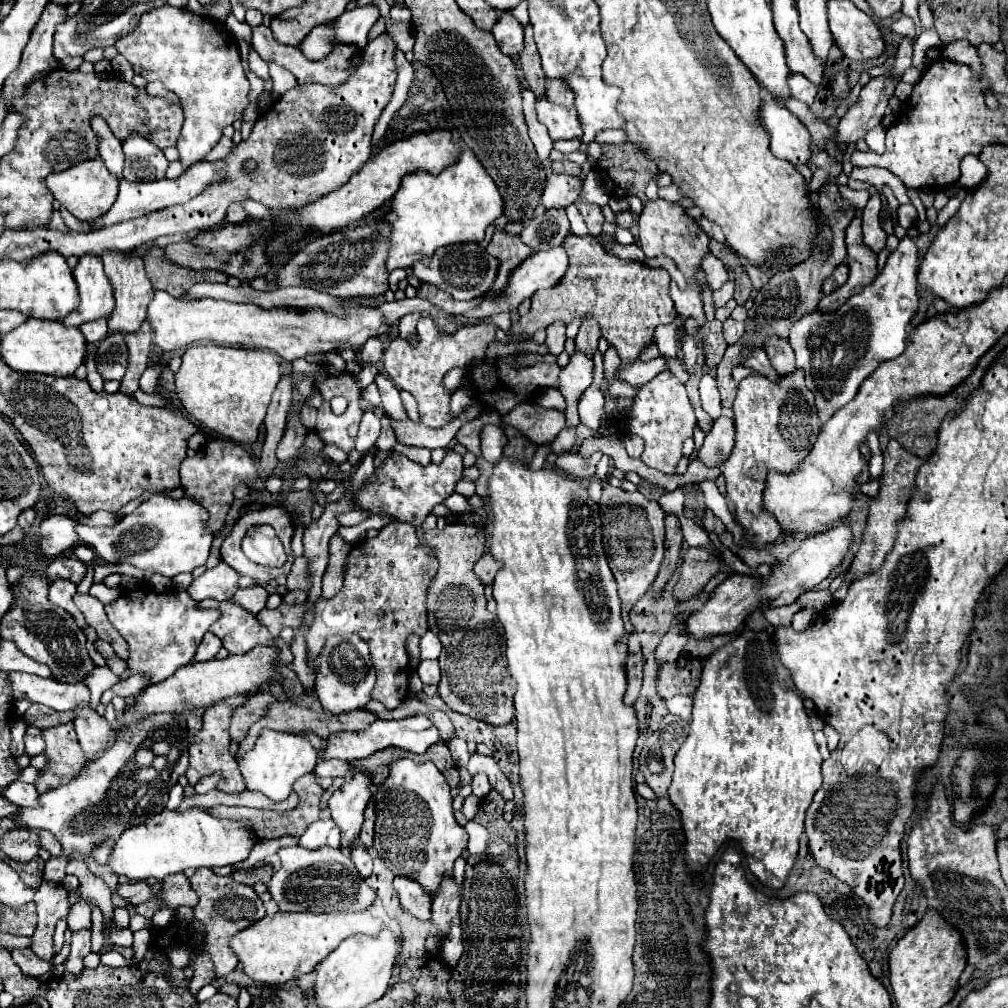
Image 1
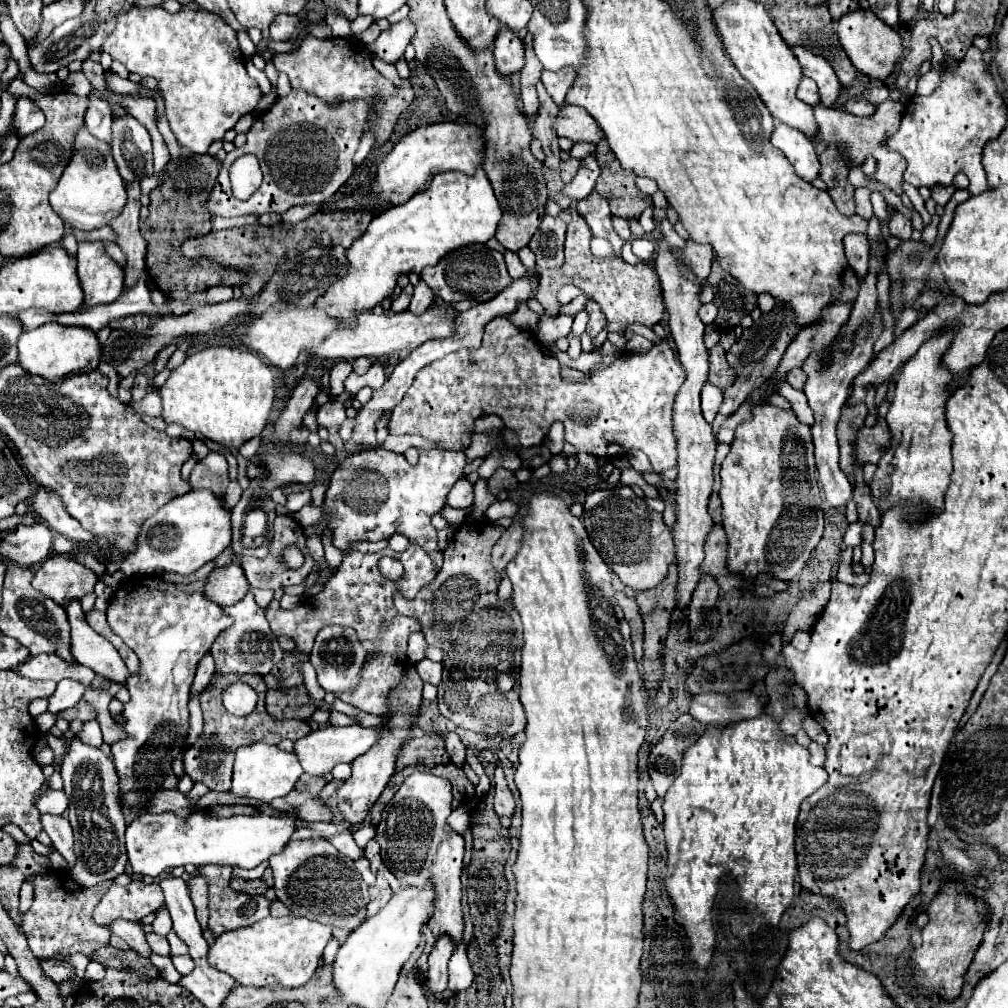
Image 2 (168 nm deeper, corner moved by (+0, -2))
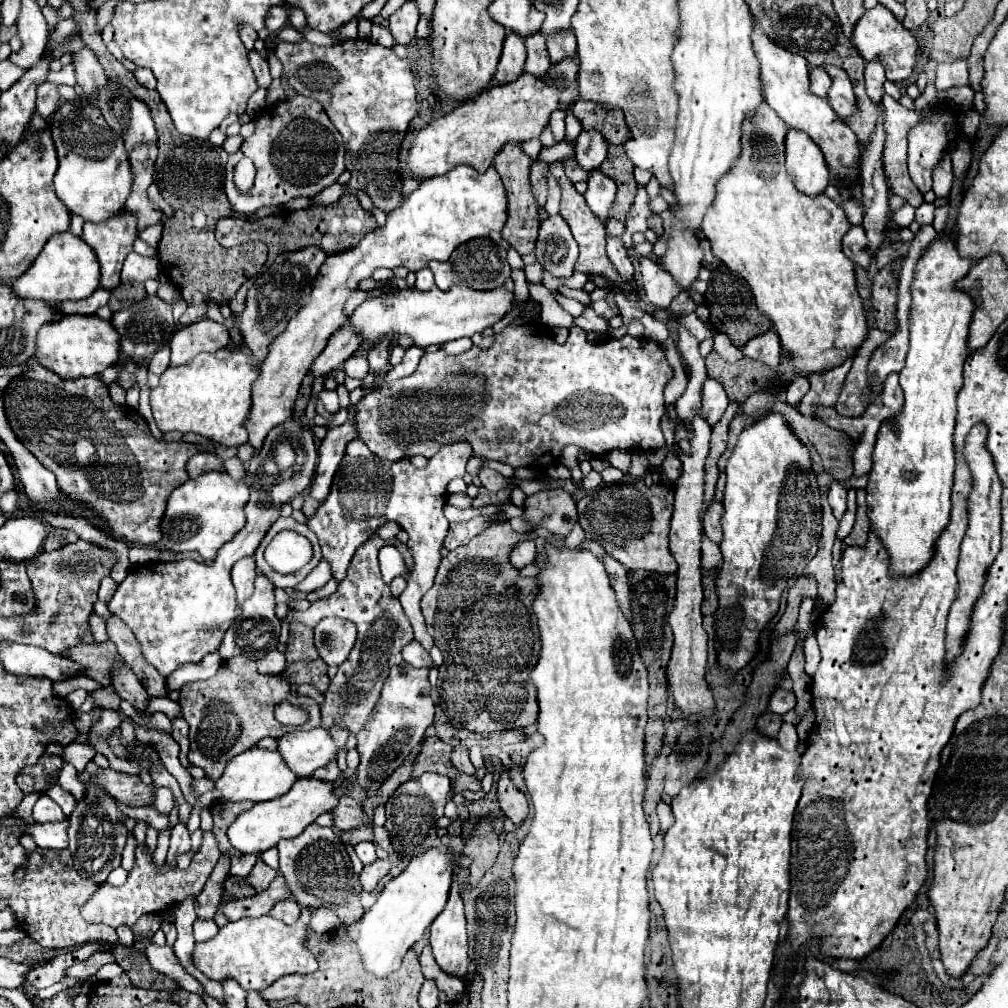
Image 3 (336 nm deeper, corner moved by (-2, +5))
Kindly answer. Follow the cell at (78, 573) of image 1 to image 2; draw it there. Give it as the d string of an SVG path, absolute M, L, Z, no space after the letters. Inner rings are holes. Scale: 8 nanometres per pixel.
M55 555L39 565L31 583L43 595L65 607L71 599L93 593L97 581L99 577L91 569L79 565L69 555Z

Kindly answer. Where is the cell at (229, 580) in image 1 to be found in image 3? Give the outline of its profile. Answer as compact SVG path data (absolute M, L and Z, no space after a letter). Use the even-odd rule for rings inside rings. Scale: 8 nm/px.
M241 558L233 570L231 570L231 578L237 590L237 604L243 604L251 592L253 592L253 580L255 580L257 572L255 572L255 560L253 558Z

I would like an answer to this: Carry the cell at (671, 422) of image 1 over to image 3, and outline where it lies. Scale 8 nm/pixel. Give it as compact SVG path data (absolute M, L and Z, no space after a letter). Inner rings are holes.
M527 322L527 324L509 324L503 328L503 332L495 334L495 342L491 344L491 348L483 350L483 348L469 348L467 352L459 354L459 356L449 356L443 350L437 352L425 352L423 358L419 360L417 370L407 376L401 378L399 382L393 382L389 388L385 390L377 390L373 394L365 394L361 398L361 402L357 406L353 406L355 416L357 416L357 430L359 430L359 440L365 442L369 446L369 450L381 458L387 460L401 460L403 456L415 456L421 454L425 458L431 458L433 454L437 454L437 450L445 444L453 444L453 442L469 442L473 448L473 456L469 460L469 474L475 476L481 468L481 460L501 460L505 464L511 464L513 468L517 466L532 466L533 468L547 469L555 464L561 450L567 444L577 444L581 450L593 454L593 456L605 456L613 450L627 450L627 452L649 452L649 450L659 450L665 448L667 442L663 438L661 432L661 416L665 412L665 400L663 400L663 388L665 384L675 376L671 364L667 362L665 350L661 344L649 340L649 338L633 338L633 336L623 336L619 340L607 340L607 342L587 342L587 332L581 330L579 326L571 328L571 334L567 338L565 344L557 344L553 340L553 336L543 328L541 322Z

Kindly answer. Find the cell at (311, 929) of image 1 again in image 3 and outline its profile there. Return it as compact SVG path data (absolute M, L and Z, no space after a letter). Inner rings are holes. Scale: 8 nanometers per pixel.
M269 914L261 918L241 918L227 922L215 938L197 944L193 962L211 980L221 982L233 978L247 992L263 990L287 974L311 974L317 970L317 960L307 948L307 940L309 928L301 920L289 926Z

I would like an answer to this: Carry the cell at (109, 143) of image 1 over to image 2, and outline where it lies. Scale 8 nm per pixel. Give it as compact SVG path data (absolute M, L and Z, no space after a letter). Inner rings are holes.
M89 95L89 105L85 111L85 127L89 129L89 133L105 143L111 143L111 123L113 123L111 105L97 95Z

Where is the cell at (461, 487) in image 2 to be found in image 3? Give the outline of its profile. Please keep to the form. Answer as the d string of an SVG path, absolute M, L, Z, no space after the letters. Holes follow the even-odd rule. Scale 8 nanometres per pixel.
M459 492L459 494L449 494L447 498L447 504L455 506L455 508L469 508L471 506L471 498L465 494L465 492Z

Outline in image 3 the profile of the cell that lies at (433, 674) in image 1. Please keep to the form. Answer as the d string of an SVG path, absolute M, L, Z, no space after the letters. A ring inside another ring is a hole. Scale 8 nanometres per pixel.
M411 640L411 644L403 648L403 660L411 666L417 666L417 668L421 668L421 666L429 668L429 670L435 668L429 652L425 648L421 648L421 644L417 644L415 640Z

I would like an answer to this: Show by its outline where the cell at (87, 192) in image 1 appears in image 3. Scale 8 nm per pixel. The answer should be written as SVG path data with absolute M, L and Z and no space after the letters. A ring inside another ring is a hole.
M63 104L53 114L53 140L57 146L59 170L55 174L55 194L71 214L87 222L103 222L121 212L131 192L133 174L121 138L113 134L105 118L87 104L73 108Z

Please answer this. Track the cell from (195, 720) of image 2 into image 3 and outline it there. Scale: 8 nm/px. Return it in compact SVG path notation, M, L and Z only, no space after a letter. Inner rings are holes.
M167 787L157 789L155 794L155 802L153 802L152 805L156 811L168 816L174 806L172 791Z

